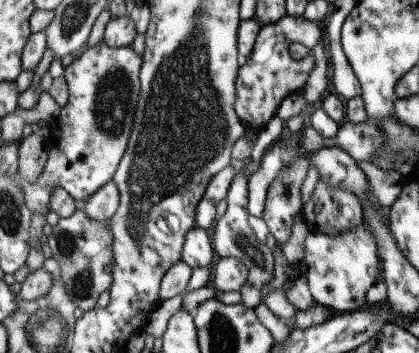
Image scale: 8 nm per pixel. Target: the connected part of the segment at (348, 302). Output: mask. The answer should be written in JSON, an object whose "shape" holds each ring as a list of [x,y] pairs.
{"shape":[[[363,214],[359,224],[351,227],[347,232],[341,232],[337,236],[327,236],[327,234],[314,235],[313,233],[305,236],[303,242],[303,257],[300,268],[312,300],[316,303],[325,305],[329,309],[357,311],[366,302],[365,293],[380,279],[380,260],[378,259],[375,240],[369,230],[370,224],[363,219]]]}

